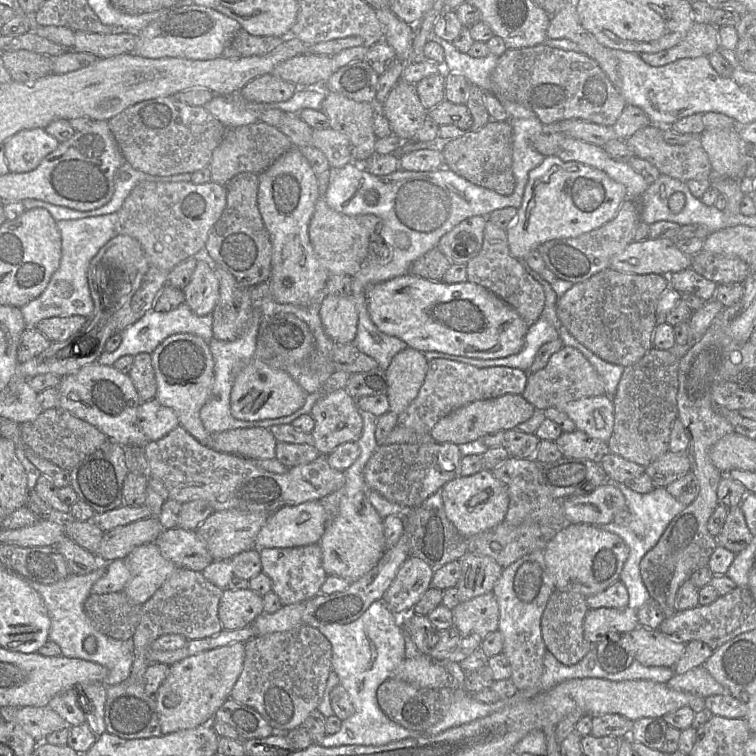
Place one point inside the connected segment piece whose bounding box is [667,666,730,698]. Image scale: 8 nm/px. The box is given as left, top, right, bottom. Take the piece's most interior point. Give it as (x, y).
(698, 681)

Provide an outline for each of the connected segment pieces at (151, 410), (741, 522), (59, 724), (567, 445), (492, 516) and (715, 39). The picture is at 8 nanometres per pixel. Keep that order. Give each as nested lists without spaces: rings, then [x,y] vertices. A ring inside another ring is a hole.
[[[155,398],[140,404],[137,418],[141,431],[149,441],[163,438],[180,425],[175,411]]]
[[[740,505],[729,509],[724,526],[716,539],[718,545],[734,554],[741,552],[750,544],[753,533],[747,526]]]
[[[26,706],[18,708],[16,720],[37,743],[50,733],[67,727],[65,720],[50,707]]]
[[[575,429],[573,432],[563,432],[555,443],[563,457],[586,459],[600,463],[609,453],[607,442],[593,438],[583,431]]]
[[[484,468],[470,476],[455,477],[441,488],[440,493],[447,518],[464,538],[489,530],[503,522],[508,510],[506,485],[496,479],[490,470]]]
[[[694,23],[686,36],[675,46],[656,53],[641,53],[641,59],[654,67],[682,58],[709,56],[719,48],[720,27],[712,23]]]

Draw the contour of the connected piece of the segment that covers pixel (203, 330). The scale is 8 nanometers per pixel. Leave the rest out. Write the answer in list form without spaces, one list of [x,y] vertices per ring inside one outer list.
[[[185,302],[176,309],[168,312],[158,312],[152,309],[131,326],[121,331],[122,341],[119,347],[114,352],[104,352],[98,358],[97,362],[112,366],[120,357],[125,355],[135,356],[139,353],[151,354],[167,337],[178,333],[194,334],[209,342],[213,339],[212,321],[212,314],[198,316],[192,312]]]

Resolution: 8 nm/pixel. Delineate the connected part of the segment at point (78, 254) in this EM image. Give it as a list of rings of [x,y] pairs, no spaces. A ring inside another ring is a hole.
[[[118,214],[83,218],[77,220],[56,221],[61,233],[61,259],[45,290],[35,299],[20,308],[26,328],[36,328],[46,318],[81,315],[90,317],[94,303],[90,295],[87,280],[87,269],[91,259],[116,234],[115,225]]]

